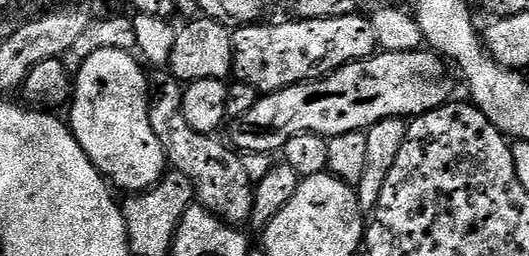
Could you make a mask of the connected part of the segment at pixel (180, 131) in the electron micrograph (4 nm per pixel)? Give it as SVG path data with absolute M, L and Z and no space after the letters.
M167 74L157 75L160 76L154 79L148 116L150 125L164 150L165 160L175 170L190 177L199 206L213 211L225 223L247 224L252 217L256 189L249 174L246 173L243 158L227 142L219 143L216 137L195 131L184 116L184 87Z

